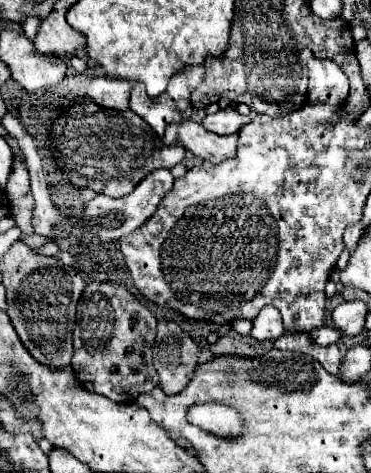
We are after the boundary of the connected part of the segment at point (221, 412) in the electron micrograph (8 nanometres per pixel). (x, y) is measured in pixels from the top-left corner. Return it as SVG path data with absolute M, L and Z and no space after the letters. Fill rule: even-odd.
M214 401L190 407L188 421L214 435L236 435L242 431L242 419L236 409L228 409L228 405Z

